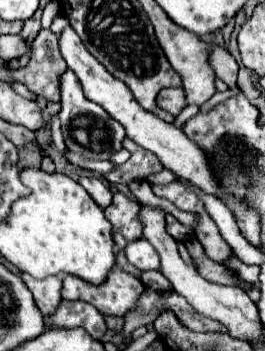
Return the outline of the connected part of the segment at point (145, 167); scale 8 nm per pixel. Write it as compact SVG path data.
M128 137L124 139L124 147L132 153L132 157L124 165L120 165L116 171L106 173L104 175L106 181L126 183L126 181L134 181L134 179L144 179L144 177L154 175L163 169L161 162L152 152L142 149Z

